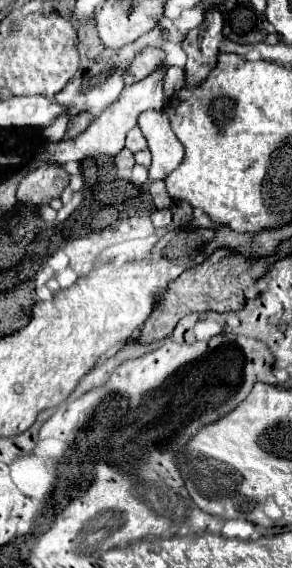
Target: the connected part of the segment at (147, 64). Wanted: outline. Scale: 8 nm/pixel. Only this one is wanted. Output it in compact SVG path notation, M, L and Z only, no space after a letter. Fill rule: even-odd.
M148 47L144 49L140 55L136 55L136 59L132 61L132 65L126 69L124 73L124 81L126 85L134 85L136 81L142 81L146 75L150 75L158 65L162 65L166 59L166 53L162 49L156 47Z

